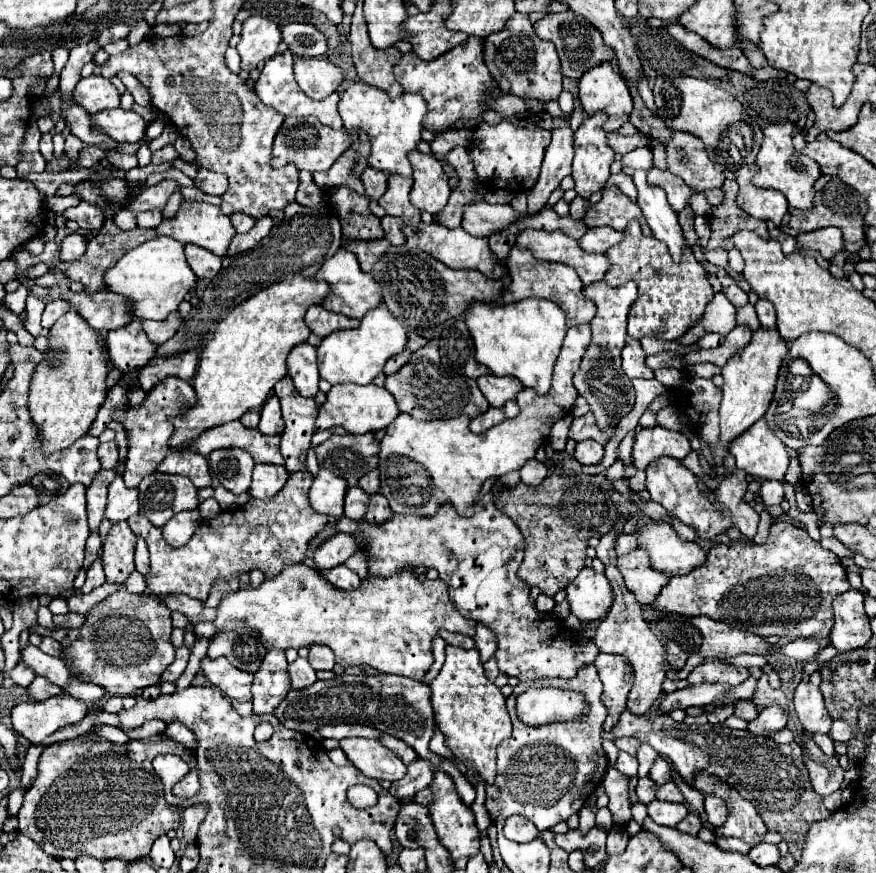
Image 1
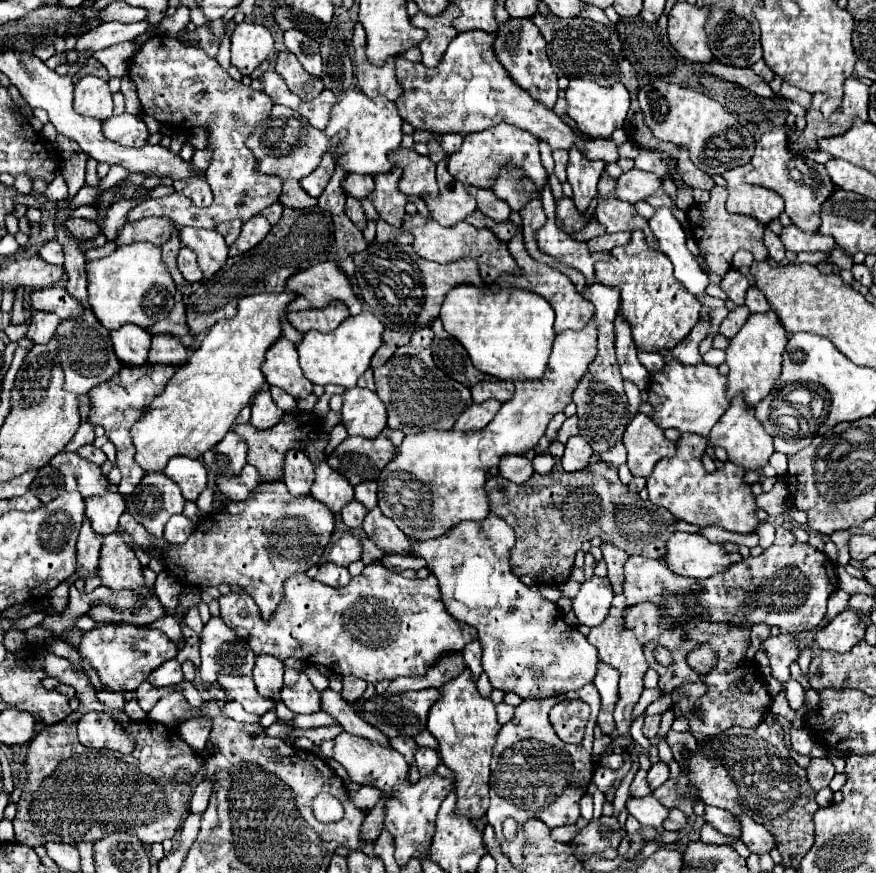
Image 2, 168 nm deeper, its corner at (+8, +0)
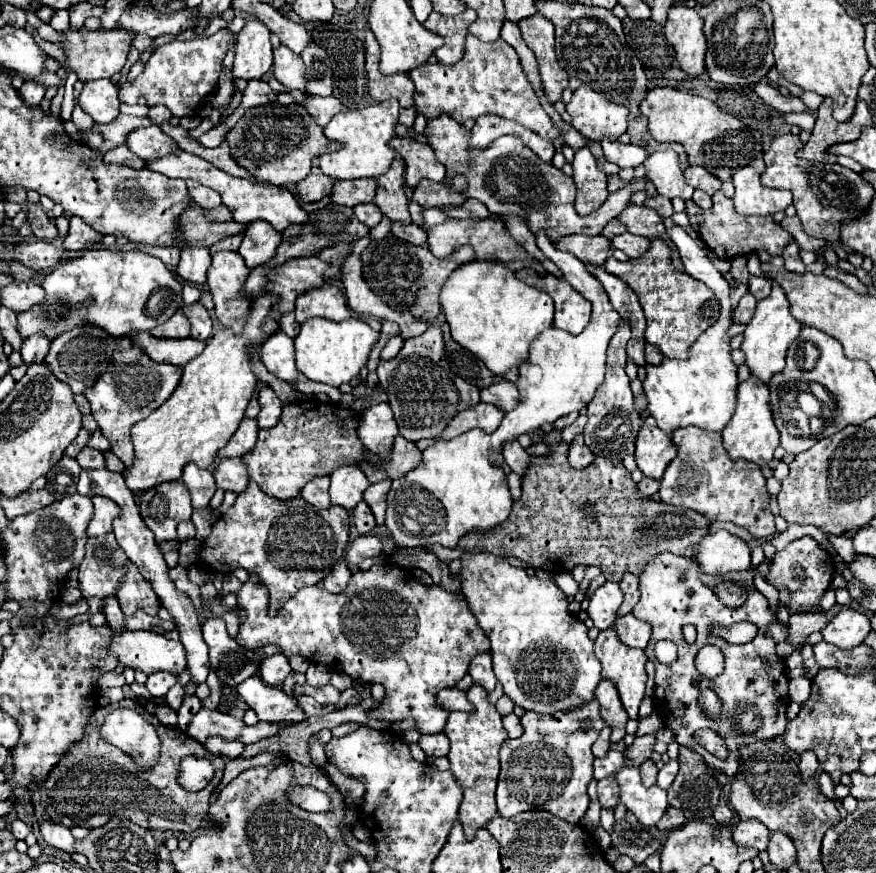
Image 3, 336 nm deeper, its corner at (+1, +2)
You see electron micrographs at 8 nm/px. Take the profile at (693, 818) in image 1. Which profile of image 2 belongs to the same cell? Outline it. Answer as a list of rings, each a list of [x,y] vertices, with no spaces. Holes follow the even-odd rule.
[[[670,809],[666,821],[664,821],[664,829],[666,831],[680,831],[686,825],[686,817],[680,809]]]

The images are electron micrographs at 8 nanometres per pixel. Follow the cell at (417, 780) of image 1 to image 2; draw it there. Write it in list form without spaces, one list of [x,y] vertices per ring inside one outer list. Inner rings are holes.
[[[418,747],[414,759],[416,759],[416,765],[418,765],[420,775],[432,775],[436,771],[436,767],[440,765],[438,751],[428,749],[428,747]]]

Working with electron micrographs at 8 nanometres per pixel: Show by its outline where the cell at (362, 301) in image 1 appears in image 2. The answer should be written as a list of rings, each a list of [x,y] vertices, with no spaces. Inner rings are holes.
[[[332,261],[312,265],[292,275],[286,281],[286,289],[296,293],[296,299],[288,305],[288,311],[326,307],[338,299],[348,305],[350,315],[362,313],[362,305],[356,299],[346,275]]]

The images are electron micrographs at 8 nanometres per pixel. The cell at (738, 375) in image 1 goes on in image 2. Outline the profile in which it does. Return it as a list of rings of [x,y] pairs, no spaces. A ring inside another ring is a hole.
[[[774,311],[752,313],[744,327],[730,339],[730,347],[726,349],[726,363],[730,365],[728,373],[728,399],[732,401],[736,395],[742,395],[750,407],[756,407],[774,387],[782,369],[782,353],[788,343],[788,331],[782,327],[778,315]]]

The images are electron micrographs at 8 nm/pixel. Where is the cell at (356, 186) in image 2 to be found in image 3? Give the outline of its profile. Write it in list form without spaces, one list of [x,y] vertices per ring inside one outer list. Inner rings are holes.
[[[355,179],[355,181],[335,181],[331,199],[333,203],[355,207],[359,203],[371,203],[375,199],[375,179]]]

